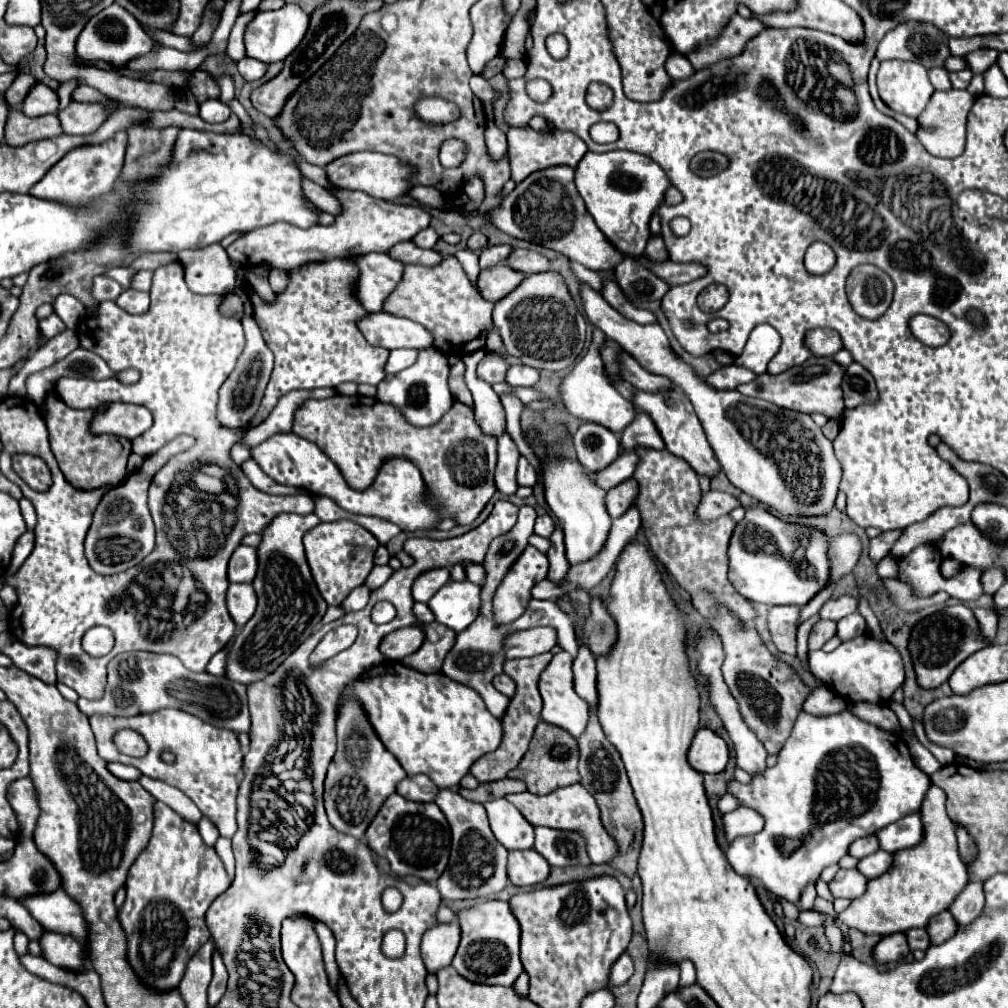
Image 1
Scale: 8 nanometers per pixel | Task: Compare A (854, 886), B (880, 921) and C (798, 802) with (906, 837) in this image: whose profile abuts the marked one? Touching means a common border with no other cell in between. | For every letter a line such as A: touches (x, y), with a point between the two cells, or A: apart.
A: apart
B: touches (922, 839)
C: touches (897, 820)

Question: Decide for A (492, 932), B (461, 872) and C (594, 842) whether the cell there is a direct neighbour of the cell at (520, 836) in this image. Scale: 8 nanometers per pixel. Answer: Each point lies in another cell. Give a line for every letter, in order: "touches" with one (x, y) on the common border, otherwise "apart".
A: apart
B: touches (492, 831)
C: touches (519, 810)

